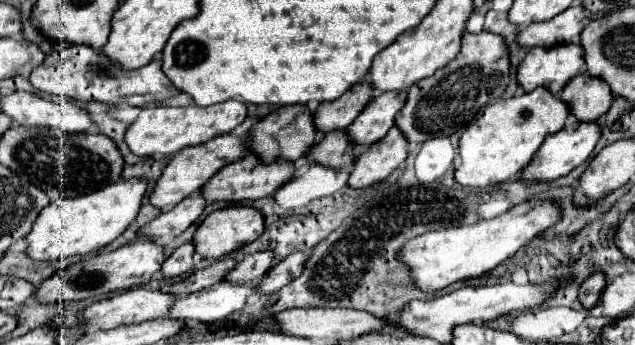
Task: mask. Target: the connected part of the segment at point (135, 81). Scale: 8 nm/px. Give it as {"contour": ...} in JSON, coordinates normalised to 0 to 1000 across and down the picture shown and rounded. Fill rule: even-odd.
{"contour":[[[110,130],[85,142],[79,159],[72,159],[69,183],[50,206],[44,235],[60,264],[91,275],[101,287],[198,299],[214,310],[233,310],[277,275],[277,258],[271,252],[271,241],[265,241],[265,223],[252,206],[252,171],[239,171],[239,183],[214,206],[195,206],[183,194],[183,183],[164,171],[164,159],[135,130]]]}

